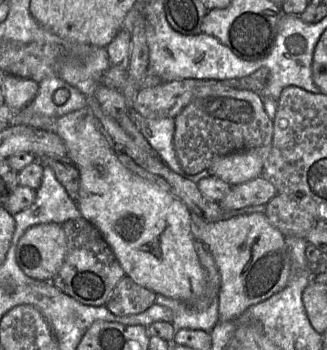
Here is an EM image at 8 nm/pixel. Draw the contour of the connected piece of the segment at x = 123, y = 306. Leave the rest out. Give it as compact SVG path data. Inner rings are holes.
M124 276L110 294L106 307L117 316L135 315L155 303L156 293Z

